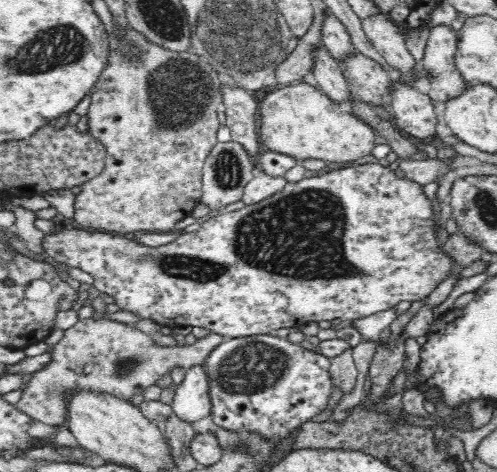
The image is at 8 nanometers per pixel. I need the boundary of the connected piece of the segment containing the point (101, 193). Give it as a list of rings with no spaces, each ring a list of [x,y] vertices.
[[[113,18],[113,30],[112,39],[119,39],[127,41],[134,47],[132,54],[123,54],[119,50],[111,50],[110,57],[108,57],[107,67],[101,72],[100,78],[96,83],[96,86],[91,95],[91,104],[87,113],[87,132],[90,133],[90,137],[98,139],[98,142],[102,143],[106,147],[106,158],[104,158],[103,171],[87,180],[81,185],[81,193],[75,196],[75,213],[73,219],[84,226],[85,229],[102,231],[105,233],[115,233],[118,235],[128,234],[128,232],[142,233],[142,232],[169,232],[174,229],[174,224],[182,218],[190,215],[192,209],[199,203],[200,196],[202,196],[202,181],[203,181],[203,164],[208,154],[214,145],[218,142],[216,139],[216,132],[220,127],[218,121],[218,108],[222,106],[223,92],[222,80],[218,76],[219,68],[215,68],[212,65],[211,60],[206,60],[195,53],[195,50],[190,46],[186,51],[176,52],[168,48],[162,48],[152,41],[148,41],[141,32],[138,32],[136,28],[126,25],[118,25],[116,18]]]

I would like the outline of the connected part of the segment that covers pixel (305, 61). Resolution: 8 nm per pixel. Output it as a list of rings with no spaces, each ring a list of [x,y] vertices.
[[[316,13],[313,24],[299,41],[296,49],[288,55],[274,70],[276,84],[286,87],[294,81],[302,79],[312,70],[314,64],[313,49],[321,46],[323,14]]]

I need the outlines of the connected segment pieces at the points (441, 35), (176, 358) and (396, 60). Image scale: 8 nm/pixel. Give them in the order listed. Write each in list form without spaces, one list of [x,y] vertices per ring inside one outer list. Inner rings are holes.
[[[450,24],[428,26],[428,41],[420,64],[427,68],[431,89],[429,97],[440,102],[462,94],[466,80],[456,70],[454,57],[457,50],[458,35]]]
[[[86,318],[64,330],[60,340],[51,350],[50,362],[44,369],[33,374],[24,388],[16,408],[44,425],[66,423],[66,390],[93,390],[107,392],[112,396],[129,401],[134,394],[142,393],[146,386],[156,384],[162,374],[177,364],[190,368],[203,364],[205,358],[222,342],[222,335],[210,333],[192,345],[173,347],[154,345],[154,338],[131,328],[128,324],[111,319]]]
[[[384,14],[361,19],[365,36],[376,51],[395,68],[401,72],[399,79],[406,83],[414,83],[414,77],[410,77],[412,66],[418,62],[410,55],[405,44],[405,34],[402,28],[396,26]]]

